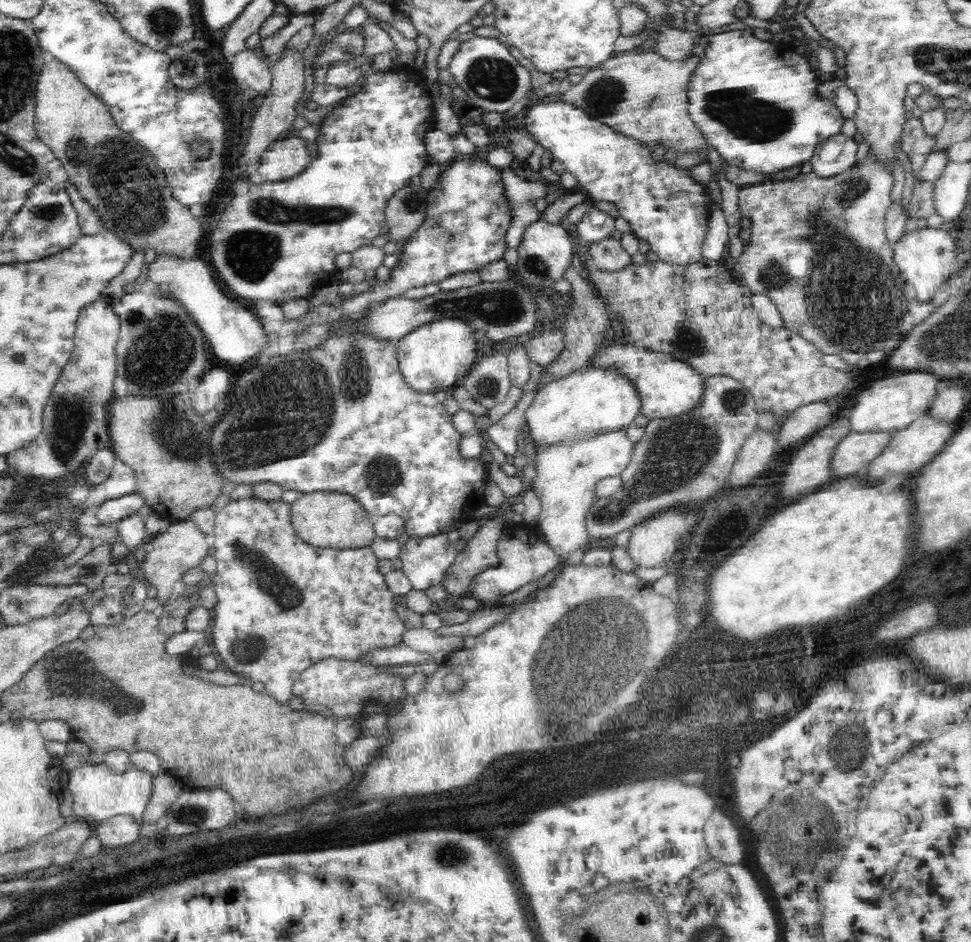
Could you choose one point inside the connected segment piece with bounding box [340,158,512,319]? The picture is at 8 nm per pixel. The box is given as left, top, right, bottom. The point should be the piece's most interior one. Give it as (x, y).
(467, 217)

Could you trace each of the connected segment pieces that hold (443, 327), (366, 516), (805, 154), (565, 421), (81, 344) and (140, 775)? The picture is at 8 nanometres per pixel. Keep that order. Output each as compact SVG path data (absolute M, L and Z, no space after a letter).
M445 317L424 323L405 334L397 344L397 359L406 385L415 392L435 393L455 388L476 362L474 331L468 331L471 320Z
M318 490L299 494L291 504L291 518L295 535L310 546L335 547L338 550L370 547L376 536L371 514L352 495L341 492Z
M731 30L707 35L707 37L706 43L708 43L708 46L706 46L704 56L698 61L695 72L692 73L688 83L688 112L696 128L700 130L706 142L711 146L715 159L722 160L722 162L728 165L738 166L738 168L744 170L750 170L751 168L752 172L756 172L756 174L758 172L760 174L776 173L780 170L786 170L787 168L792 168L792 166L802 165L804 162L810 161L821 142L841 132L845 119L840 115L834 103L822 100L817 95L816 87L819 85L819 80L814 72L812 72L811 64L806 56L802 58L797 53L784 52L781 46L773 45L770 41L764 42L764 40L759 40L750 31Z
M588 364L538 389L530 406L526 408L525 421L534 444L552 446L552 442L588 438L601 431L620 430L633 422L640 405L639 391L628 376L620 375L615 367Z
M103 296L79 313L74 348L48 402L42 408L42 430L38 438L20 450L6 454L6 462L18 474L58 480L74 474L74 470L82 466L78 460L86 460L101 448L110 448L108 411L111 400L115 398L115 346L120 330L120 319L112 311L111 301Z
M104 763L78 766L69 773L69 791L73 805L68 820L85 820L95 825L114 816L126 815L133 818L134 822L141 824L144 810L152 794L153 778L153 773L136 770L132 764L128 764L126 772L122 774L114 774L112 769Z

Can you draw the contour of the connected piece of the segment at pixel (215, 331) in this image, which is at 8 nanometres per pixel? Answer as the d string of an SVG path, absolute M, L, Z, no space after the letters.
M162 255L152 262L152 272L146 276L157 285L164 282L172 288L176 303L198 324L220 360L236 366L252 360L258 352L264 352L262 348L266 348L268 334L260 324L262 321L246 308L244 302L230 300L224 288L216 282L213 267L208 266L204 258Z

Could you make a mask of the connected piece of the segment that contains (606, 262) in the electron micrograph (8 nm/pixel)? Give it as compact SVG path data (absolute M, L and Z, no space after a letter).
M612 237L588 245L594 266L605 273L620 272L632 263L631 257L625 252L621 242Z

